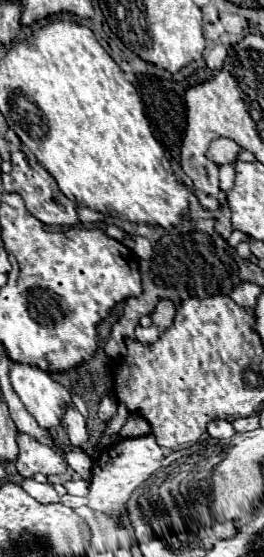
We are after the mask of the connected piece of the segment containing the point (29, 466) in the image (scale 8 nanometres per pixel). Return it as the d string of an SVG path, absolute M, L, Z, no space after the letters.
M18 433L18 459L16 469L22 477L32 477L34 473L44 473L44 475L62 475L66 473L66 461L64 457L56 455L54 449L48 445L38 443L34 437L26 433Z

